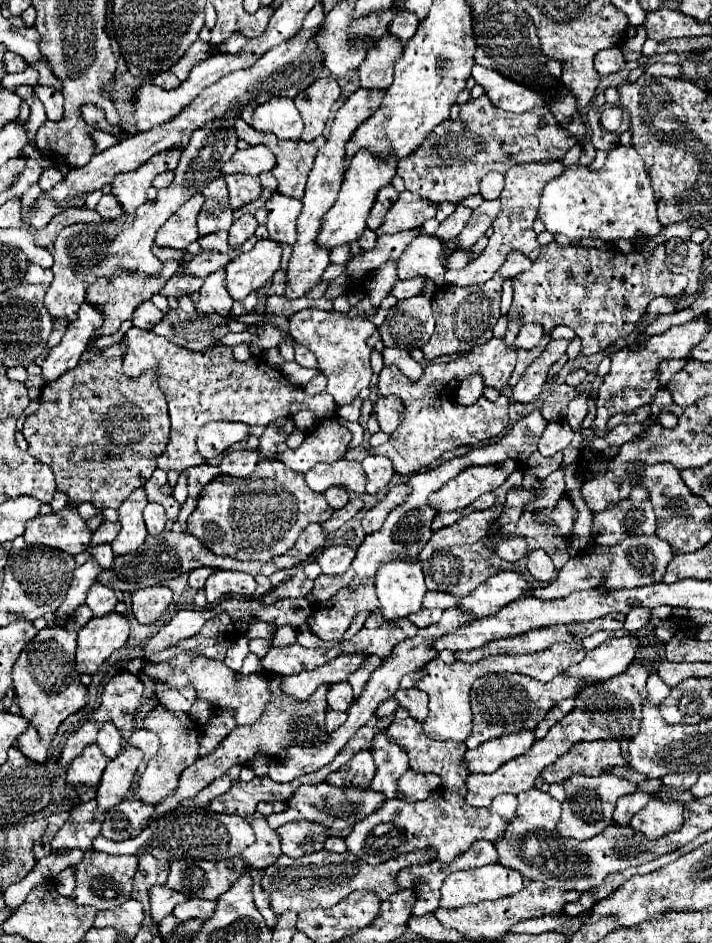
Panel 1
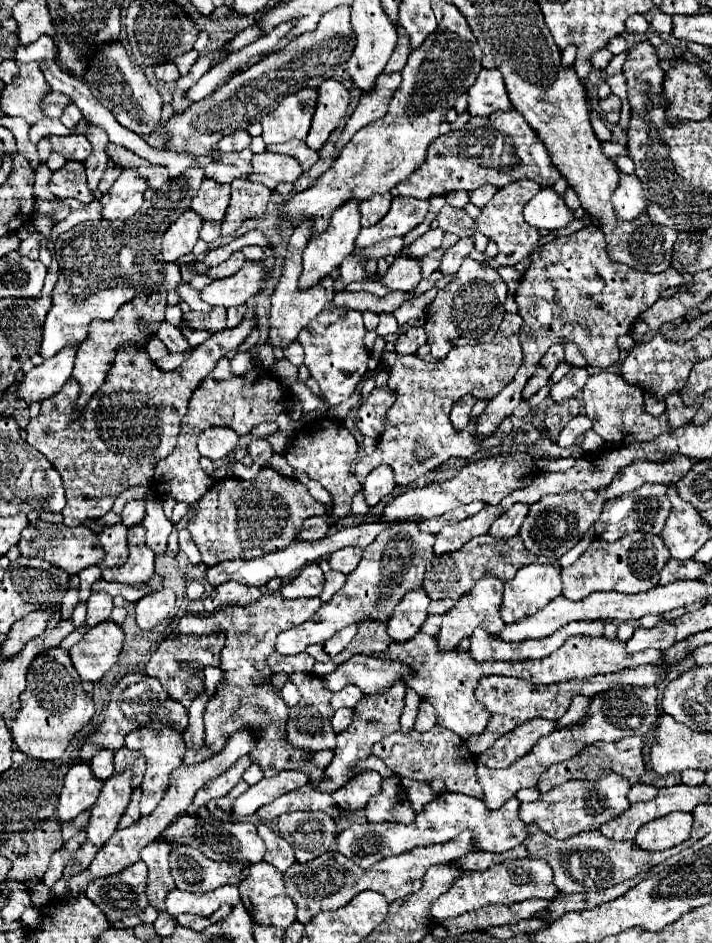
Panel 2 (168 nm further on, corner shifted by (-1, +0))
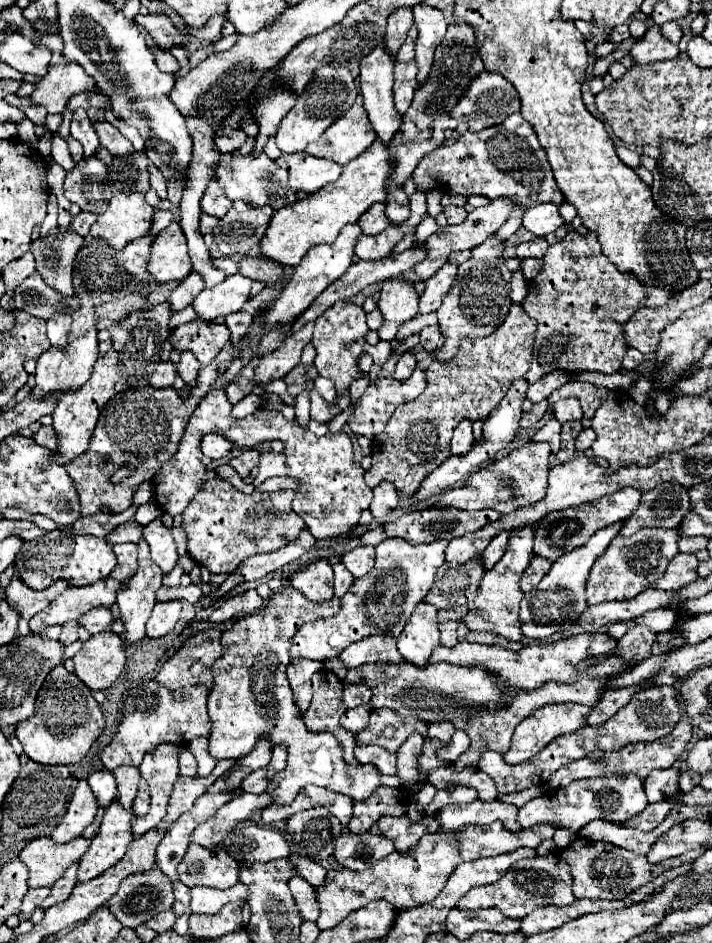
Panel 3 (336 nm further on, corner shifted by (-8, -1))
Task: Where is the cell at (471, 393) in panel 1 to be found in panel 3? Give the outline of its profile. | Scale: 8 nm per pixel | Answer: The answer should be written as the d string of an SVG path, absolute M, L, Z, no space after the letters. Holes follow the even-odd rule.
M464 422L464 424L458 424L454 436L452 436L452 444L450 444L450 452L452 456L458 456L458 454L466 454L474 444L474 434L472 434L472 424L470 422Z

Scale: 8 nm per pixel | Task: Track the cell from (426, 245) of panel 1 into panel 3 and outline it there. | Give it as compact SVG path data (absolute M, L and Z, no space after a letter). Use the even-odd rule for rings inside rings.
M386 280L380 292L380 312L382 312L382 328L378 328L378 338L392 342L396 338L398 328L416 316L420 296L414 290L414 284L406 280Z

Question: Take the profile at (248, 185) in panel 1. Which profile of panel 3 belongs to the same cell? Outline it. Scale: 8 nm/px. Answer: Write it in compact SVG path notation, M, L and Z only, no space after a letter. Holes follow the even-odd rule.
M234 202L224 218L218 220L212 236L218 244L218 250L224 256L246 254L258 240L264 236L274 210L264 208L250 208L244 202Z

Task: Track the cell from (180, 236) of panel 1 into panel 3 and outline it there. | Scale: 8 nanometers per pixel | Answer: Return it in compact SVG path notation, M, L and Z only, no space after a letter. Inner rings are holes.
M178 222L168 224L154 236L146 270L160 284L170 280L182 280L192 272L188 244Z

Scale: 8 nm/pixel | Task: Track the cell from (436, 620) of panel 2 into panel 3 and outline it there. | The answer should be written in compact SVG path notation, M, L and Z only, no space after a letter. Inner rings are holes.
M444 622L444 624L440 624L440 642L442 642L442 646L448 646L448 648L458 644L456 622Z

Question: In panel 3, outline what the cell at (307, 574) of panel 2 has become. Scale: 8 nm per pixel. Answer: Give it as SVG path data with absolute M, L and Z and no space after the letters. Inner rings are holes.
M316 560L296 574L292 574L292 586L300 590L312 602L324 602L334 596L332 566L328 560Z

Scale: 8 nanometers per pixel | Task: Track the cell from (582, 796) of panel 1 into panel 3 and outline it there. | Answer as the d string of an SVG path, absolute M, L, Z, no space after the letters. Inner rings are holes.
M636 774L626 776L600 776L600 778L588 778L588 780L576 780L568 784L566 788L558 788L552 792L546 792L530 802L526 802L518 810L518 824L522 828L530 828L532 824L548 822L556 824L558 828L568 828L572 832L578 832L588 822L602 818L610 822L624 822L632 818L636 812L642 812L648 806L644 784Z

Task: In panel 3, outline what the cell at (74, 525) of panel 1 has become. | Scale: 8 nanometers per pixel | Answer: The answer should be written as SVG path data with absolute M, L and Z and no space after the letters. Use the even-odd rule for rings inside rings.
M52 530L44 540L32 540L32 544L22 544L18 556L16 556L16 568L18 568L18 578L32 590L44 590L56 580L66 580L70 586L88 586L94 584L96 580L108 578L110 572L116 568L116 556L112 548L96 536L74 536L68 530Z

